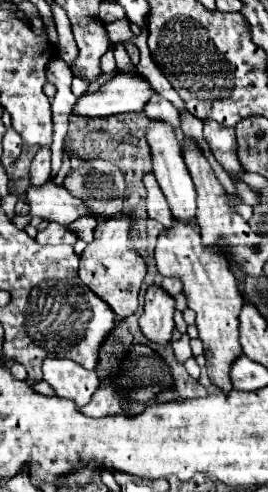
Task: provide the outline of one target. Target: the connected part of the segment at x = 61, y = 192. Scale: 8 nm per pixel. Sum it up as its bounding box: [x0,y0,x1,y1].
[27,181,91,223]

